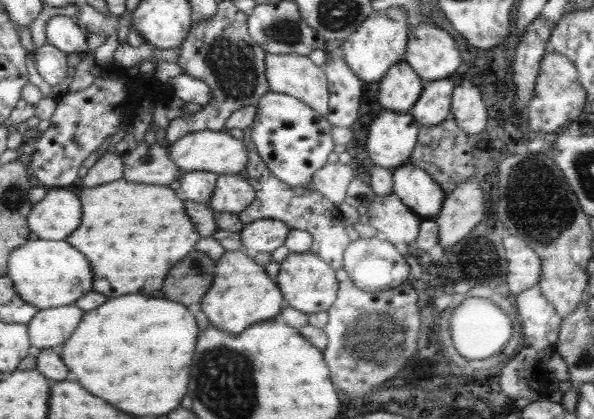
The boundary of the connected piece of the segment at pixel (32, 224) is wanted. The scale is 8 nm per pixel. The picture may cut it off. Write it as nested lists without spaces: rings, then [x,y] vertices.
[[[48,188],[46,197],[32,207],[28,227],[43,240],[65,240],[82,219],[82,205],[76,193],[66,188]]]

